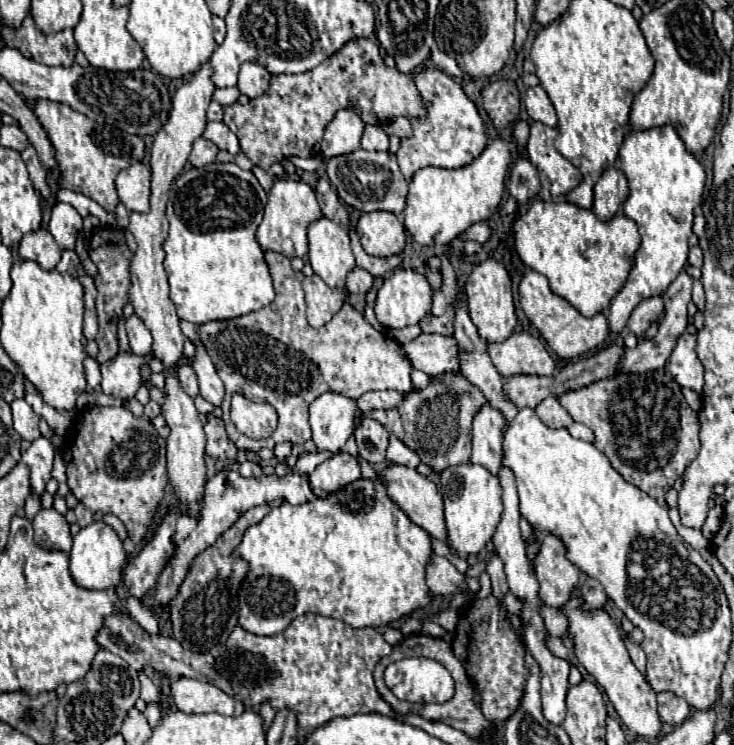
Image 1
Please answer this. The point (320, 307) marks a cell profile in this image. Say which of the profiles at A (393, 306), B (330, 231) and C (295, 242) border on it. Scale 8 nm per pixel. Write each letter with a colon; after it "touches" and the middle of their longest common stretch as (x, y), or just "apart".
A: apart
B: touches (327, 283)
C: apart

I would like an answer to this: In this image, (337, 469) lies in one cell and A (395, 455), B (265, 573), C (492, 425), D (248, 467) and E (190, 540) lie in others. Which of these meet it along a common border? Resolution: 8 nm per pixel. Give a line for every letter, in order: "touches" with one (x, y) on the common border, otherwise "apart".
A: apart
B: touches (340, 487)
C: apart
D: apart
E: touches (310, 487)

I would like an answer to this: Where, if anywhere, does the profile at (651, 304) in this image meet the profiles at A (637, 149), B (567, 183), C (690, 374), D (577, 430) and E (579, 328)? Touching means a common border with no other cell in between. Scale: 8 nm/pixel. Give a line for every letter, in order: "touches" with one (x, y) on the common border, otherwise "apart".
A: touches (637, 305)
B: apart
C: apart
D: apart
E: apart

